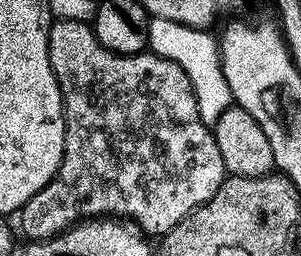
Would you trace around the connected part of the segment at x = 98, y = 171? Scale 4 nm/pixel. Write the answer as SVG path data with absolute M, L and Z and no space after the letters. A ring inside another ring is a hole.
M75 20L54 21L49 28L49 59L51 68L57 77L57 83L61 89L61 99L65 105L65 151L61 166L55 172L55 176L27 204L21 207L21 230L29 240L53 238L56 234L62 234L70 226L84 222L87 218L100 218L102 216L116 216L122 220L134 222L138 228L144 230L146 235L164 236L193 209L199 208L207 200L215 196L215 192L226 180L227 171L224 166L223 156L220 155L219 144L216 143L211 127L203 124L199 116L199 108L195 100L195 92L191 88L191 80L187 80L187 72L179 68L171 60L161 58L152 52L140 54L116 54L97 43L93 34L93 27L88 22L76 22Z

